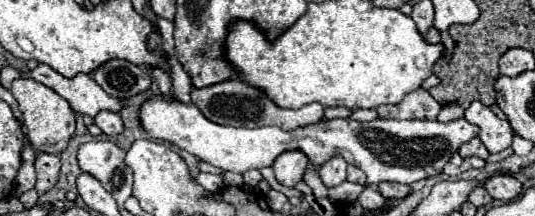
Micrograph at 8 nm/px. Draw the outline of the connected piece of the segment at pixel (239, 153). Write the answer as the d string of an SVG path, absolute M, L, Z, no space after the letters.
M153 96L147 100L141 108L141 122L143 128L157 140L167 140L179 146L181 150L187 150L195 154L199 160L209 162L221 170L245 174L251 168L265 168L271 166L273 160L287 150L301 150L313 166L321 166L327 160L341 156L347 164L361 168L369 184L379 184L383 180L387 182L401 182L401 184L413 184L417 180L425 180L431 176L437 176L443 166L451 160L451 156L459 150L461 144L469 142L479 134L479 128L475 124L469 124L465 118L451 120L451 122L439 122L439 120L385 120L377 118L371 122L357 122L349 118L333 118L333 120L321 120L317 124L307 124L295 130L283 130L277 126L261 126L261 128L233 128L233 126L221 126L211 120L207 120L201 110L195 104L181 104L179 100L165 100L161 96Z

